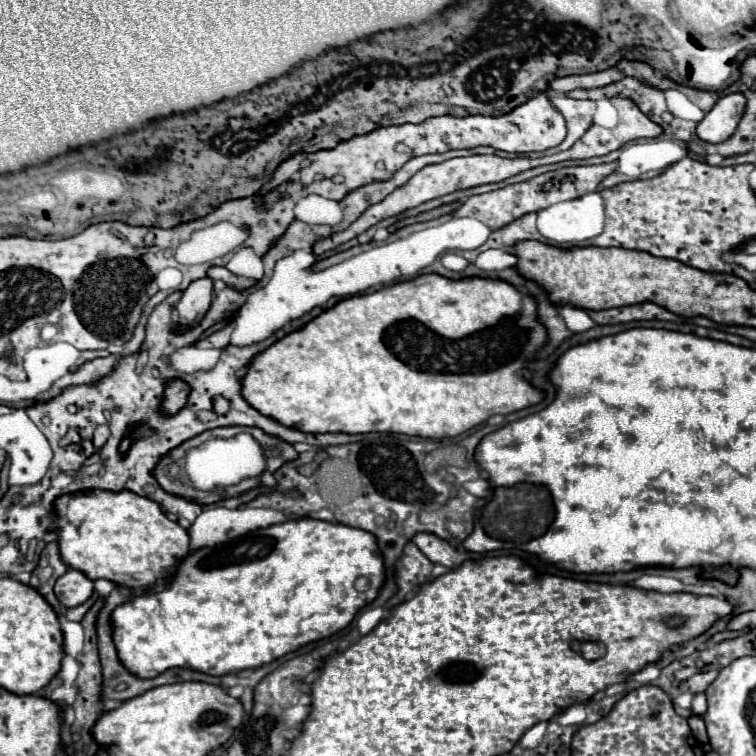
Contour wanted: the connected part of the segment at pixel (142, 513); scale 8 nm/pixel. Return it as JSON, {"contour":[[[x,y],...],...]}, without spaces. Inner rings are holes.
{"contour":[[[82,491],[62,495],[54,503],[60,559],[88,575],[128,589],[140,589],[168,577],[178,559],[188,555],[188,531],[170,521],[160,505],[132,491]]]}

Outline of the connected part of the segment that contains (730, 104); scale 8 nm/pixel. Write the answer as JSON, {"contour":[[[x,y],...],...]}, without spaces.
{"contour":[[[730,93],[718,99],[718,103],[706,113],[698,123],[696,135],[708,143],[726,141],[738,127],[738,121],[744,115],[746,97],[742,93]]]}

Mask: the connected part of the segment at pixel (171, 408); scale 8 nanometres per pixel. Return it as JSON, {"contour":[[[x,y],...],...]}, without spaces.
{"contour":[[[174,379],[166,385],[166,399],[164,399],[164,405],[162,409],[166,413],[176,413],[180,411],[182,407],[186,407],[186,399],[188,399],[188,393],[190,393],[190,387],[180,381],[180,379]]]}

